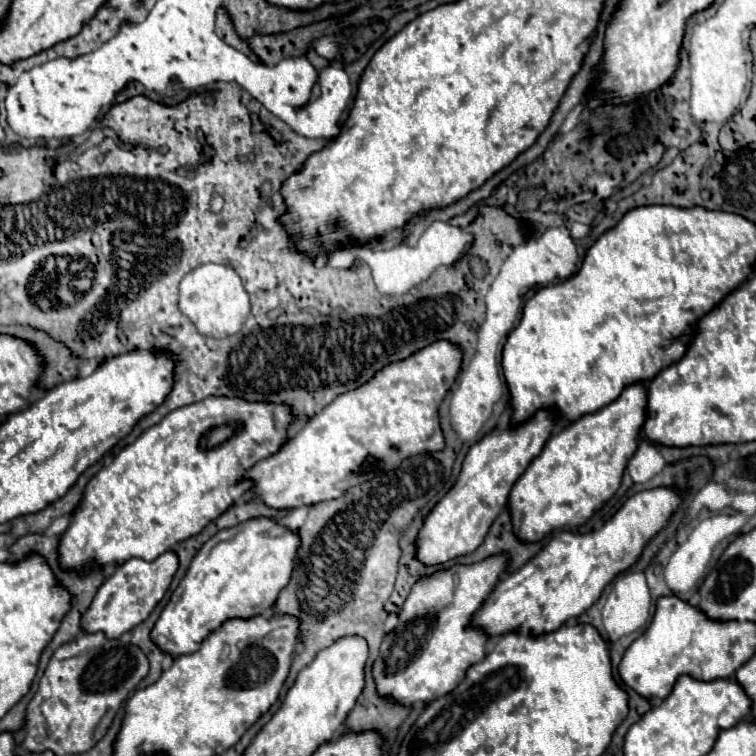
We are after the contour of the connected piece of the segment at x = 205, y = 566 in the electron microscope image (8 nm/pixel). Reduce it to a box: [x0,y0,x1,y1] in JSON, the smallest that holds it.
[152,516,300,656]

